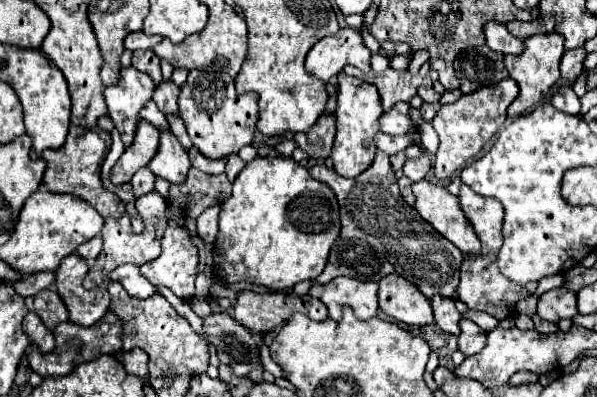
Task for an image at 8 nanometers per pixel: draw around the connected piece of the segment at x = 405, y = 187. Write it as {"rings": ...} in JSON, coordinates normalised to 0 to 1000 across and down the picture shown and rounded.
{"rings":[[[672,446],[665,461],[668,461],[672,491],[675,491],[675,501],[682,506],[682,516],[695,516],[695,496],[692,496],[692,486],[688,486],[688,466],[692,466],[692,456],[682,451],[682,446]]]}

